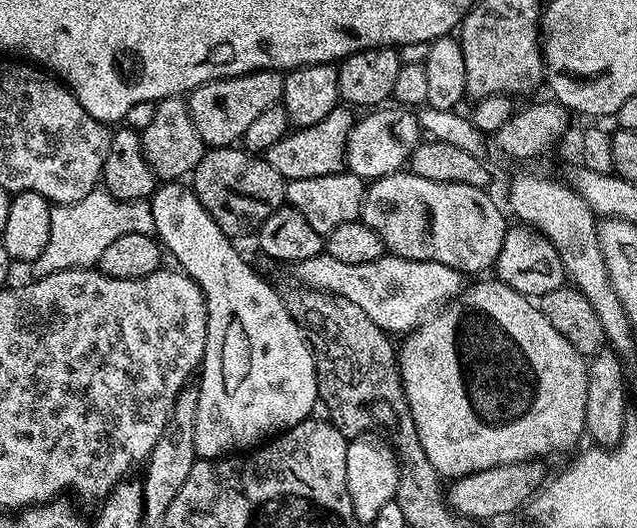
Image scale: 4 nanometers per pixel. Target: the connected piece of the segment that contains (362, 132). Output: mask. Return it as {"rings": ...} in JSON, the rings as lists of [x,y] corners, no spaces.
{"rings":[[[377,107],[366,115],[363,121],[358,120],[349,133],[349,147],[346,153],[346,164],[348,172],[356,177],[366,179],[376,179],[386,177],[388,173],[396,173],[408,162],[410,155],[415,151],[415,147],[423,140],[423,130],[418,114],[409,107]]]}

